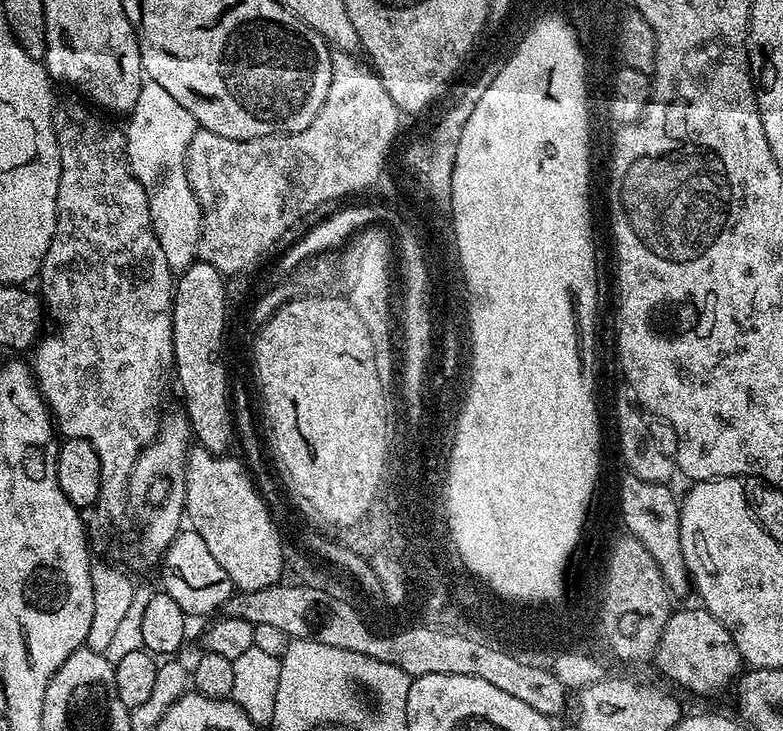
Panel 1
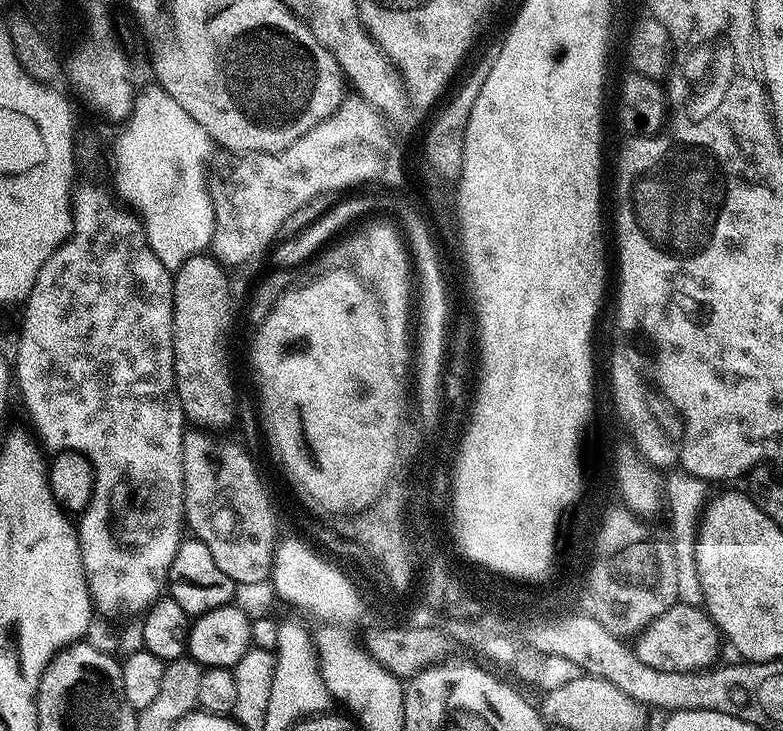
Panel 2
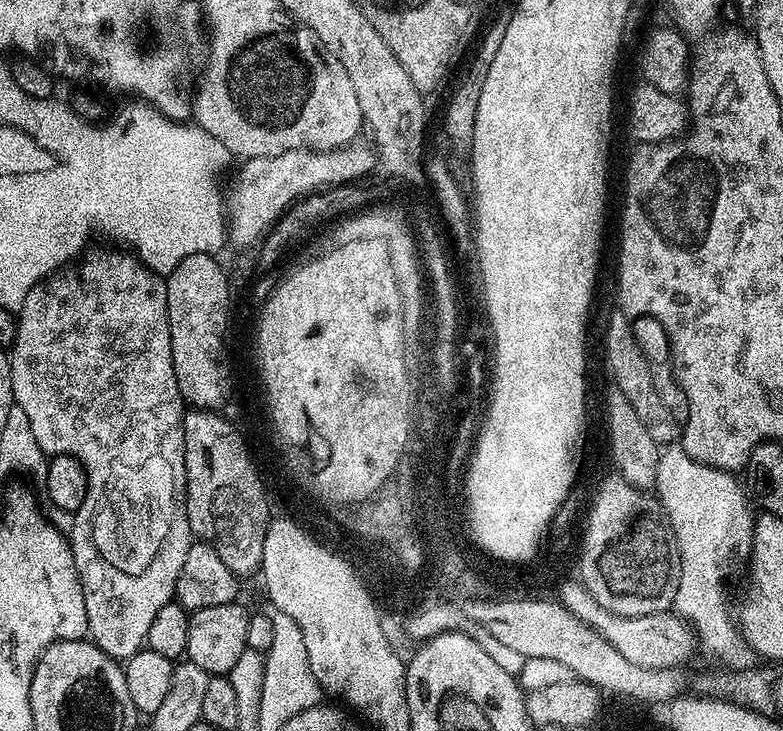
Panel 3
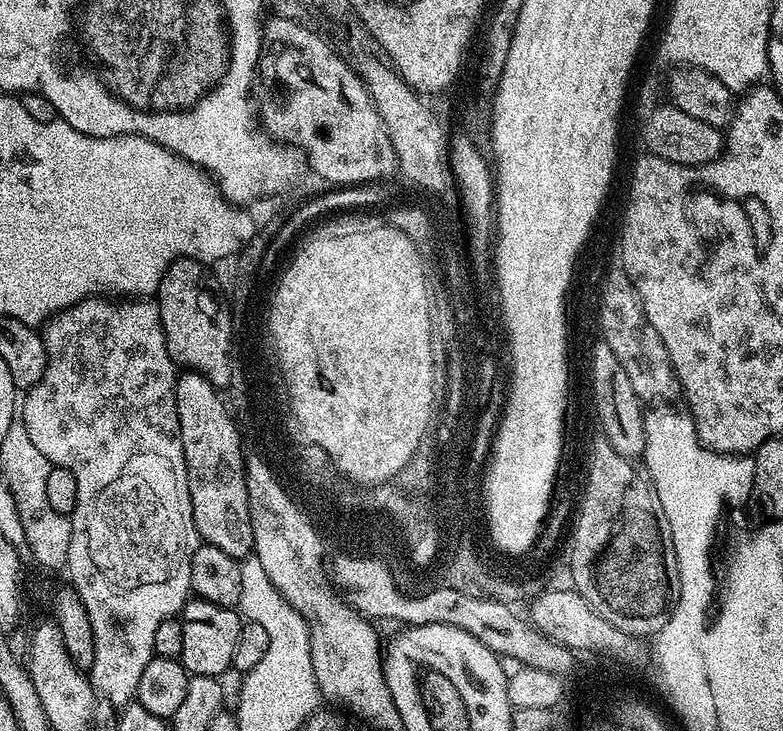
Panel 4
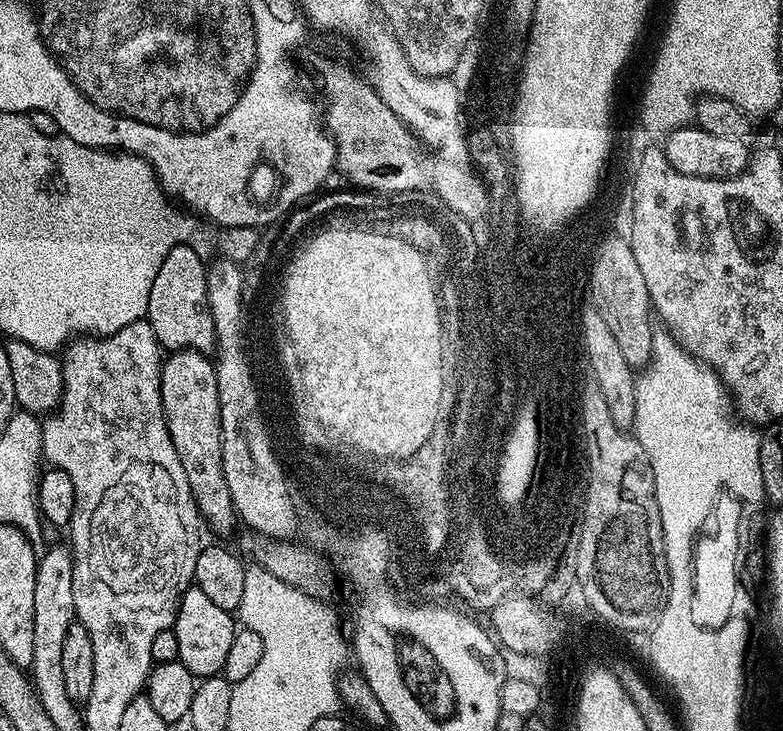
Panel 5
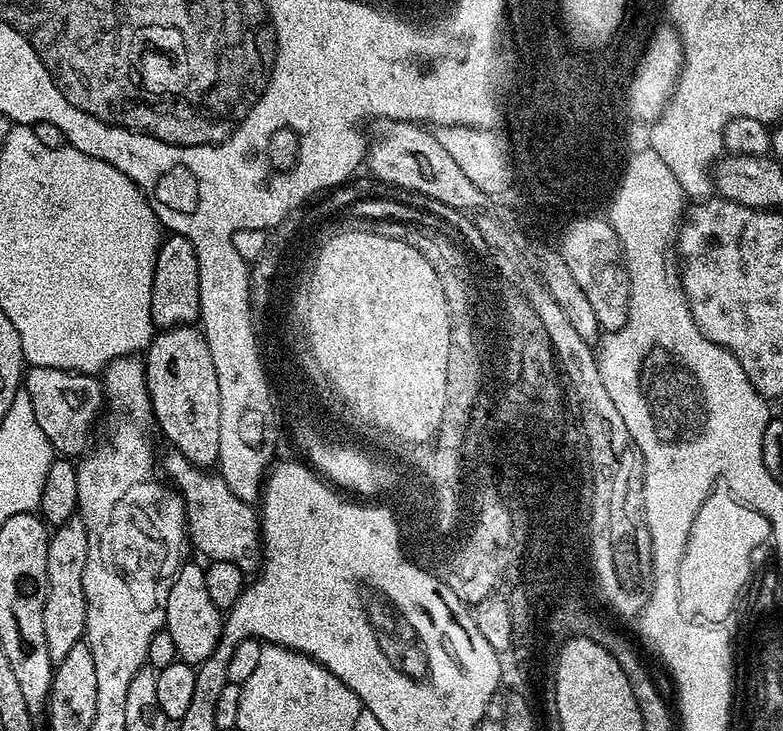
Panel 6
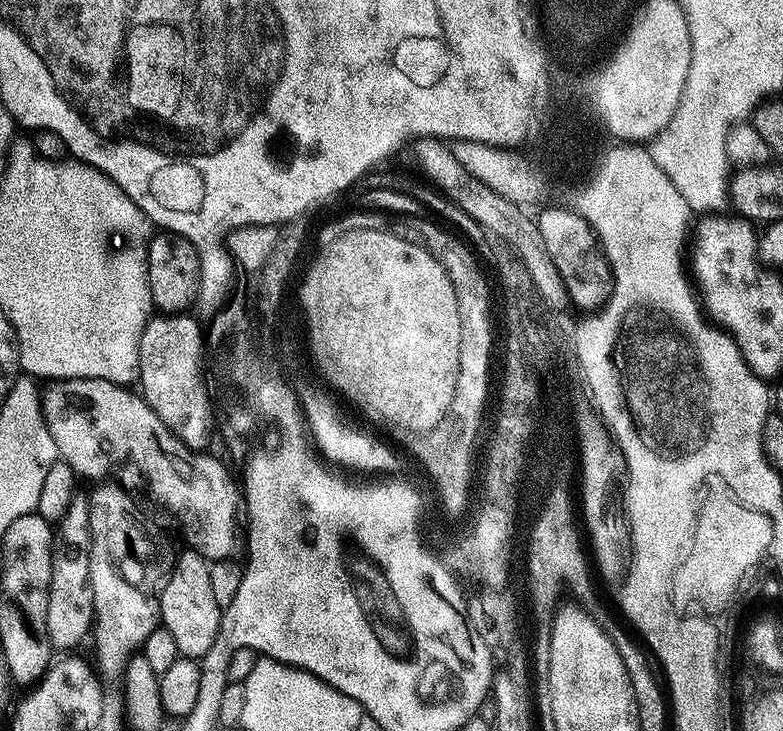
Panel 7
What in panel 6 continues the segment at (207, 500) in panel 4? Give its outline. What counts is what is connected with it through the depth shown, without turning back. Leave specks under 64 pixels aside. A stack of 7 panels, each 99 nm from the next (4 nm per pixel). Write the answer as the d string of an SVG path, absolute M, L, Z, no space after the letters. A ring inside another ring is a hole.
M196 326L157 331L143 361L155 427L164 431L175 451L198 467L211 469L218 458L220 403L218 374L214 374L214 361L210 359L210 346L206 346L203 331Z

